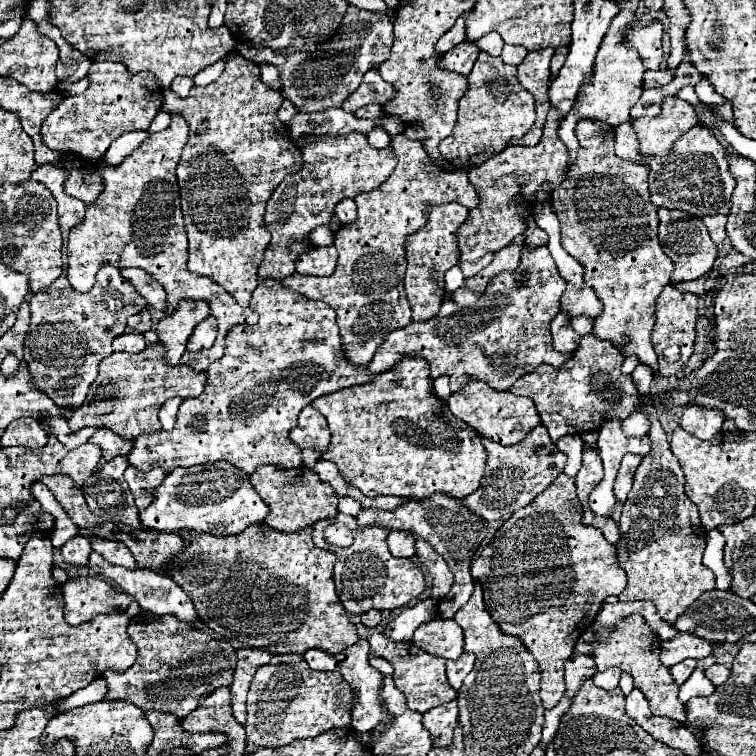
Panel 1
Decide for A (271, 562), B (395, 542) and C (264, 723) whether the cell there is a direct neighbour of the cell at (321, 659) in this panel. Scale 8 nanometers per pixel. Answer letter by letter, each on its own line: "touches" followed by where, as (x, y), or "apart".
A: touches (329, 652)
B: apart
C: touches (343, 678)

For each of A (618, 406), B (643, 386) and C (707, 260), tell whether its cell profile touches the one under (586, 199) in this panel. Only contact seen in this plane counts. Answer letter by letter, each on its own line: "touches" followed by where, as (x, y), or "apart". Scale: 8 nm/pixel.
A: touches (610, 341)
B: touches (648, 368)
C: touches (662, 248)

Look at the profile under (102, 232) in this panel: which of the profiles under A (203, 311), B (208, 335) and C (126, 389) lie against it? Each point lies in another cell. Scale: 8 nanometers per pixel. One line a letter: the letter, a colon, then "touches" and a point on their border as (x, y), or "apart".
A: touches (194, 299)
B: touches (214, 340)
C: touches (192, 366)

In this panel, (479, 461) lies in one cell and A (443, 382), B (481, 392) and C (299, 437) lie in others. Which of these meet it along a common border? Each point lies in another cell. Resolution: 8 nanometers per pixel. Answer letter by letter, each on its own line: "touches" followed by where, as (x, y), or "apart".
A: touches (436, 392)
B: touches (461, 419)
C: touches (327, 426)

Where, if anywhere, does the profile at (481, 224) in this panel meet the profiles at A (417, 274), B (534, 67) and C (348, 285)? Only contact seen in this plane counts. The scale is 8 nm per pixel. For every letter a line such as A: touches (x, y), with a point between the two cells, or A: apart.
A: touches (456, 238)
B: touches (541, 133)
C: touches (473, 188)

